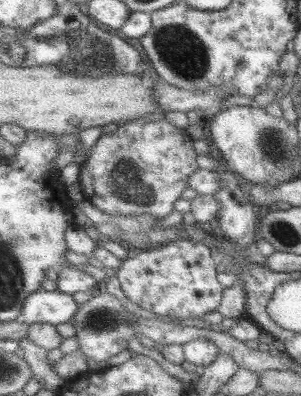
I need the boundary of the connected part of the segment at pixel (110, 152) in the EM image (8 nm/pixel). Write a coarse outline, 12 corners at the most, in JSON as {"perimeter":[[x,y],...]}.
{"perimeter":[[164,118],[101,135],[81,192],[120,216],[167,217],[199,169]]}

